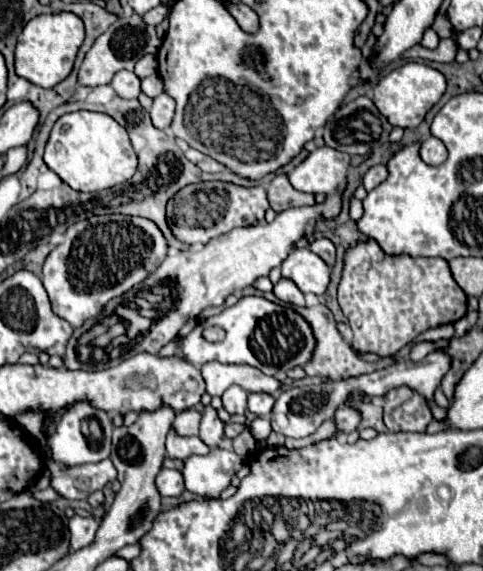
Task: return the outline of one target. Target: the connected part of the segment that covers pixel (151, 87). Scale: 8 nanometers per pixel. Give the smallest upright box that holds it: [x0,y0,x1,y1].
[141,74,163,98]

